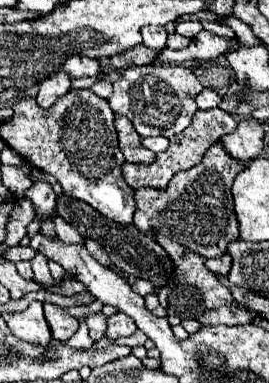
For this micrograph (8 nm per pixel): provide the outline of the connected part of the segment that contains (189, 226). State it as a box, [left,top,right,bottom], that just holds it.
[134,143,244,257]

